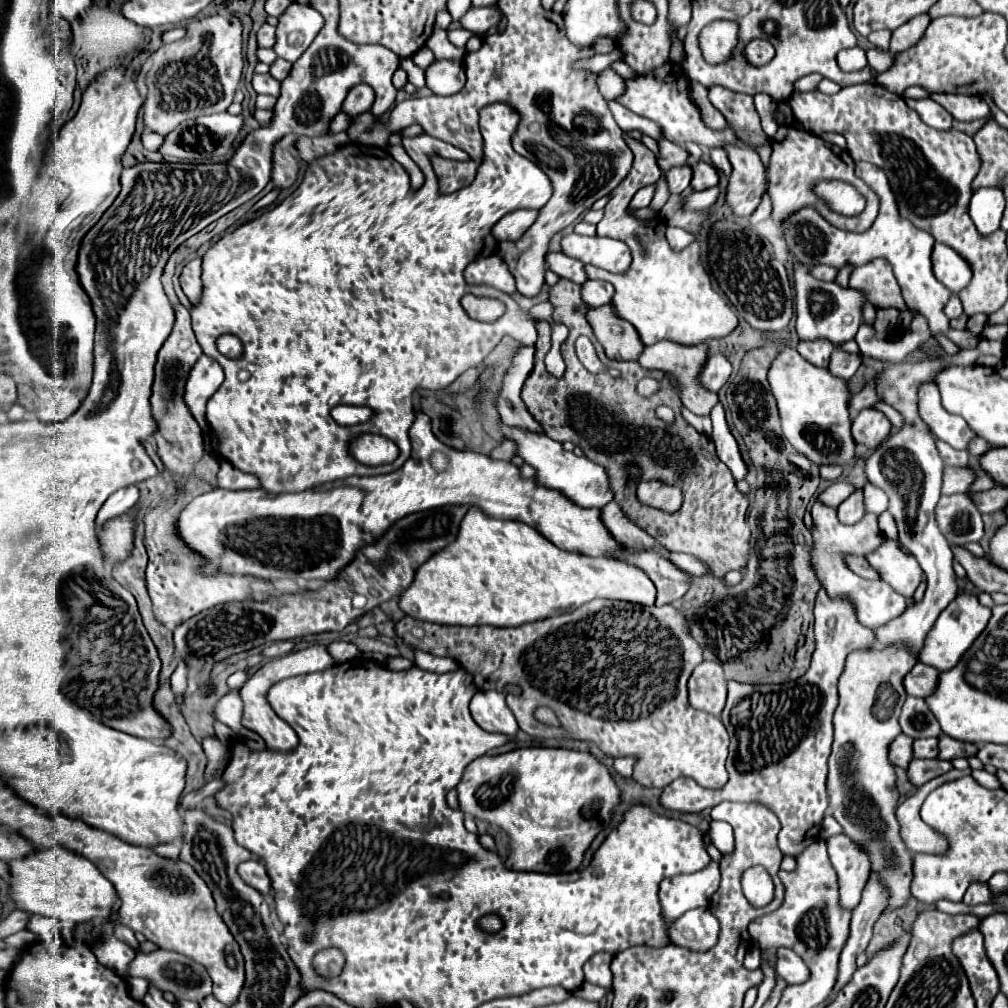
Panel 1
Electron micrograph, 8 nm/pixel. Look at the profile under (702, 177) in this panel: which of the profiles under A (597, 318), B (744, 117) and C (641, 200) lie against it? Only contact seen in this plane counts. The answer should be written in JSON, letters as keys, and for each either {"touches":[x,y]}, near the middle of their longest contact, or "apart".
{"A":"apart","B":"apart","C":"apart"}

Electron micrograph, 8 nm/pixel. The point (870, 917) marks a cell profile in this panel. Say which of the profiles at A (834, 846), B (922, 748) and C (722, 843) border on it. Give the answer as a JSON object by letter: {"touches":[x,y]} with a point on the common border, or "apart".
{"A":{"touches":[862,890]},"B":"apart","C":"apart"}

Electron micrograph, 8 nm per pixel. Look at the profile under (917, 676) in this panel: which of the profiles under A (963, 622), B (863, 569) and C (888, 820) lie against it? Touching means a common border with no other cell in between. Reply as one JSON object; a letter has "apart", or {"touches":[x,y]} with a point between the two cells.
{"A":{"touches":[928,665]},"B":"apart","C":{"touches":[904,676]}}

